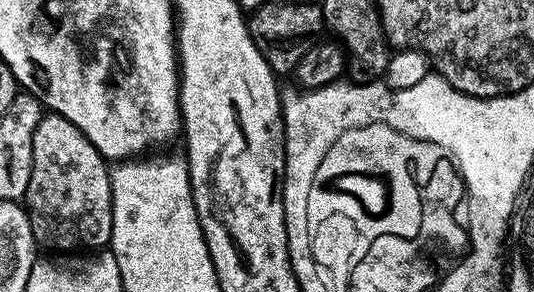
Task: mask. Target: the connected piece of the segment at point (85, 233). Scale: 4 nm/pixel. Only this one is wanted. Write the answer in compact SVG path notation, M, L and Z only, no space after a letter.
M45 113L38 128L34 128L26 209L37 247L49 246L52 252L95 252L112 241L109 163L61 114Z

